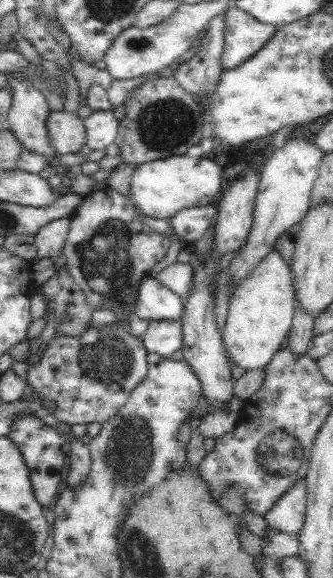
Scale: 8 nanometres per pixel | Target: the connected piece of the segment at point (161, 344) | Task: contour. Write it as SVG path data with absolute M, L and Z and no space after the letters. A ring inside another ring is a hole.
M160 319L149 321L142 337L148 352L158 353L162 358L170 358L172 353L181 349L181 322L174 319Z

